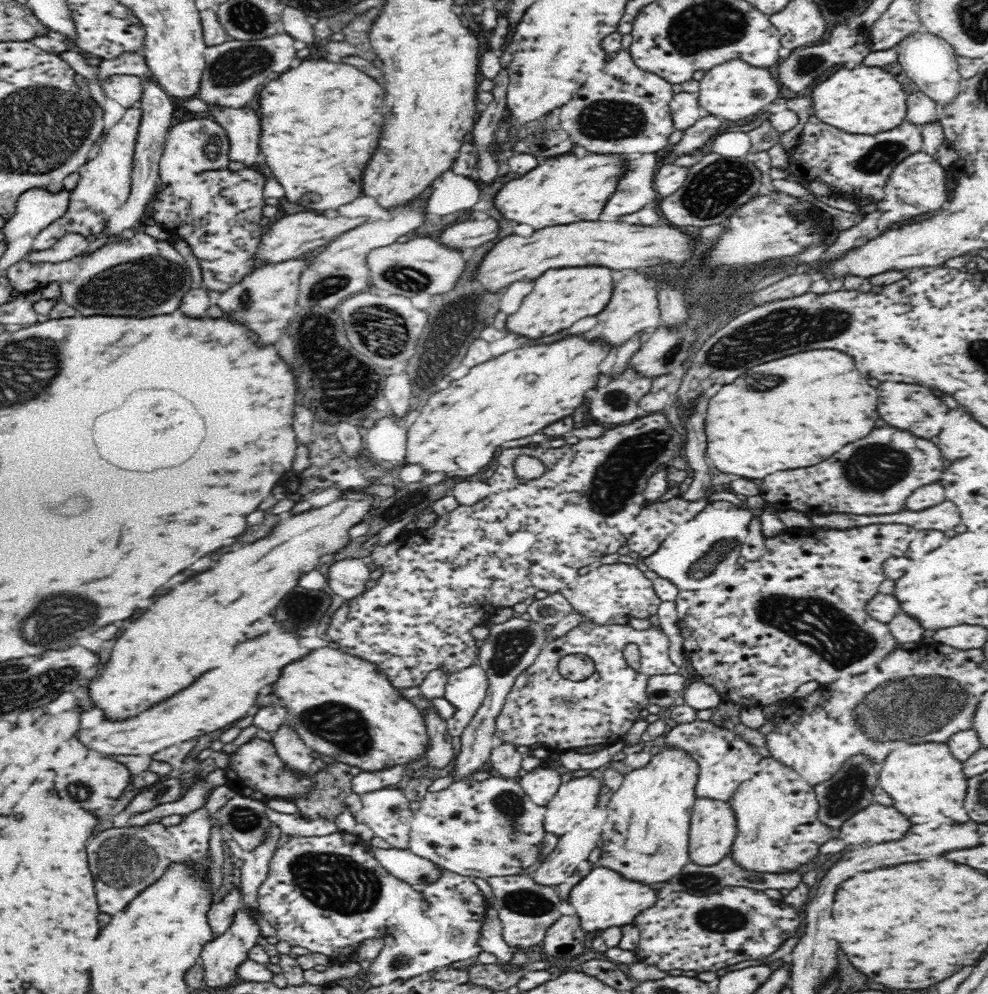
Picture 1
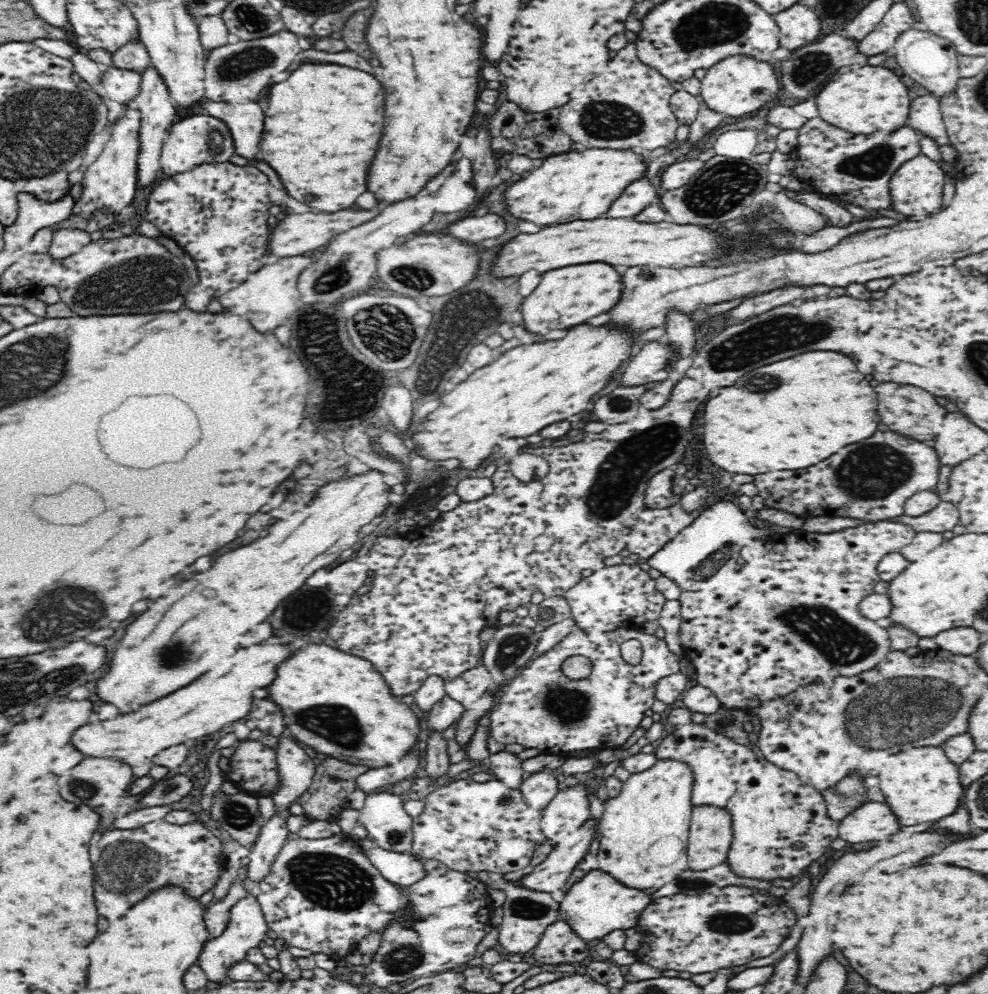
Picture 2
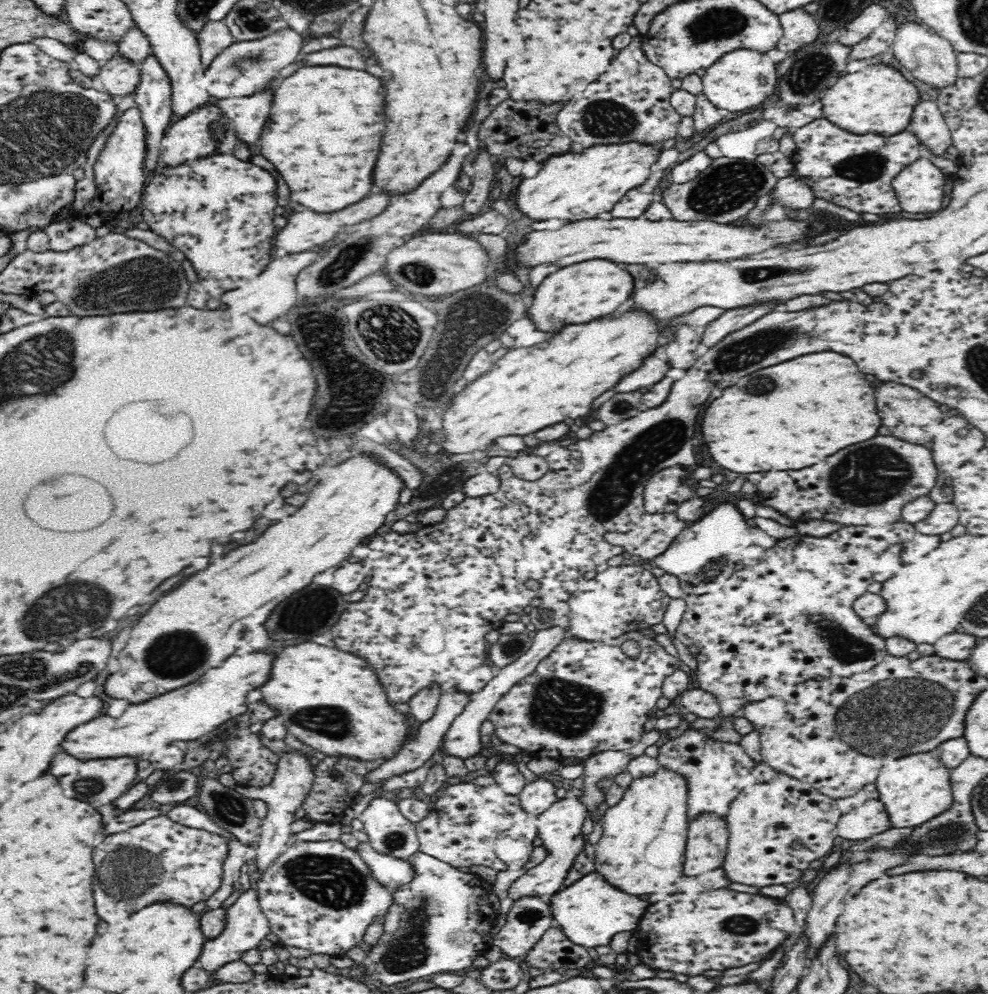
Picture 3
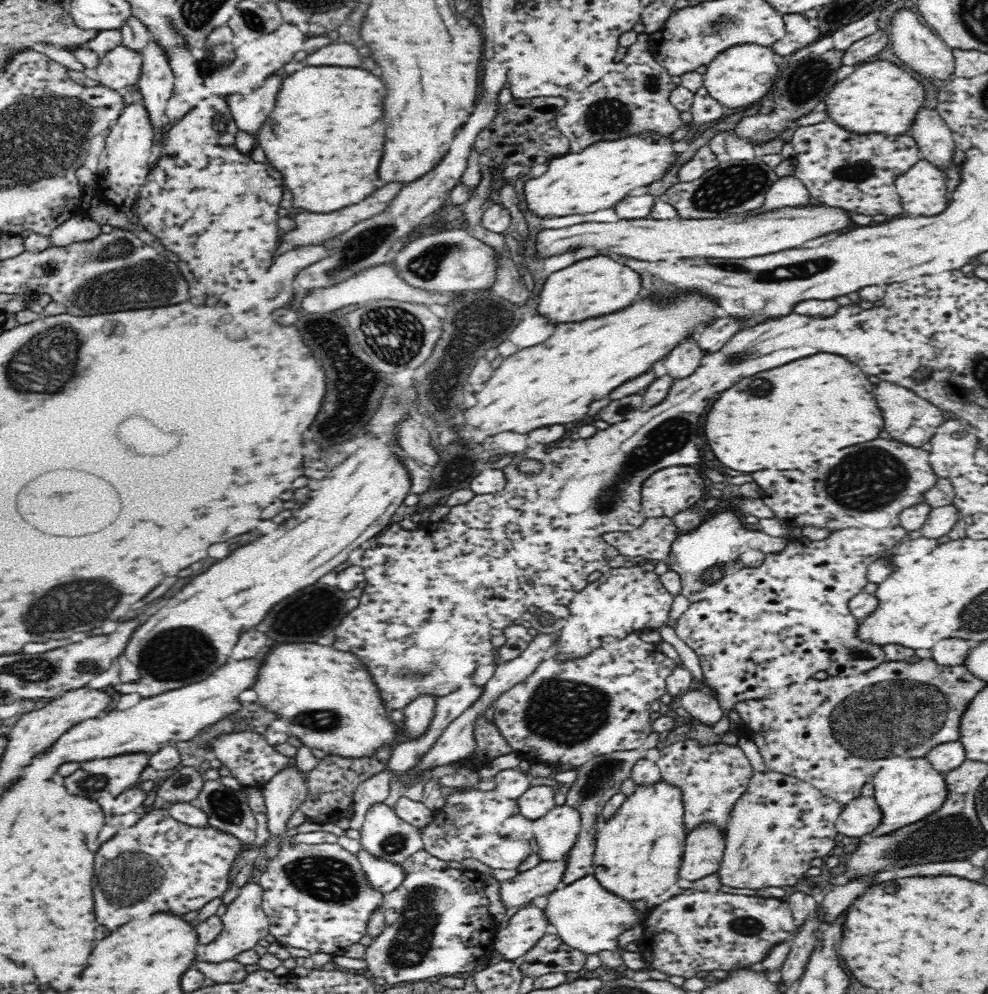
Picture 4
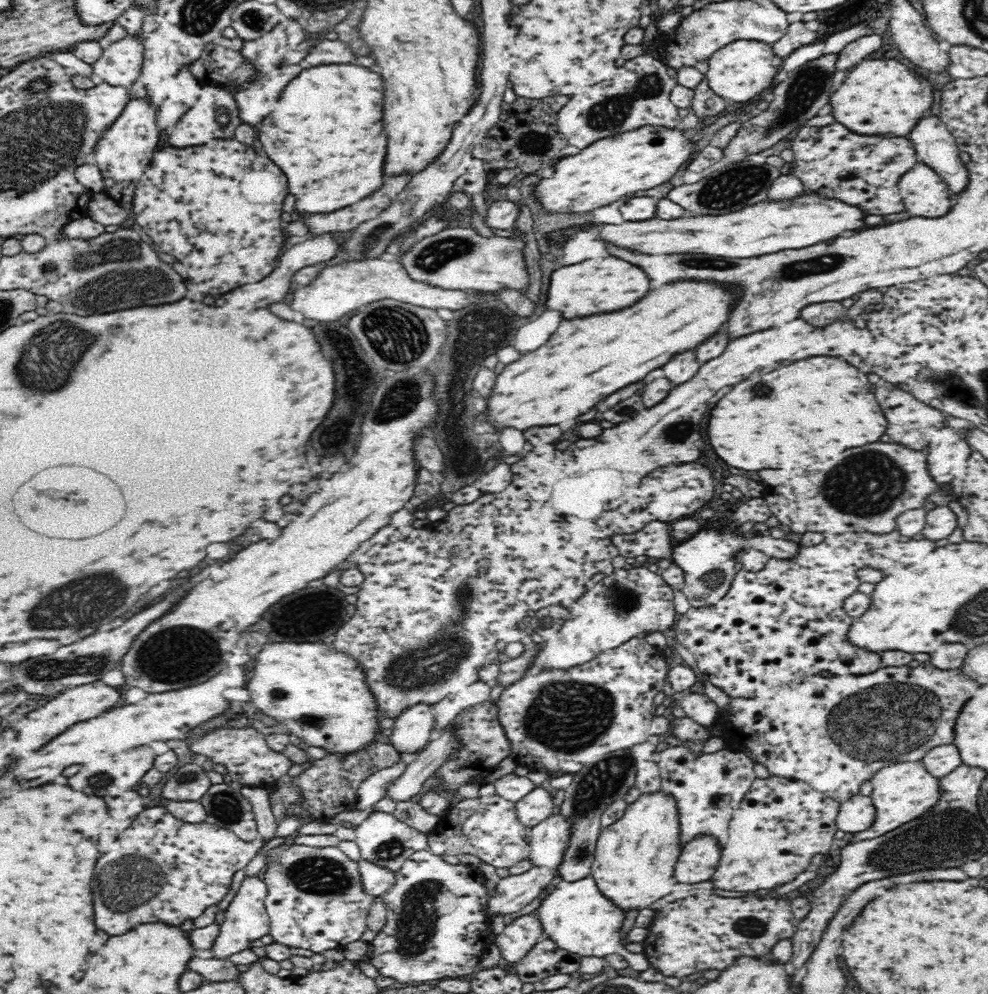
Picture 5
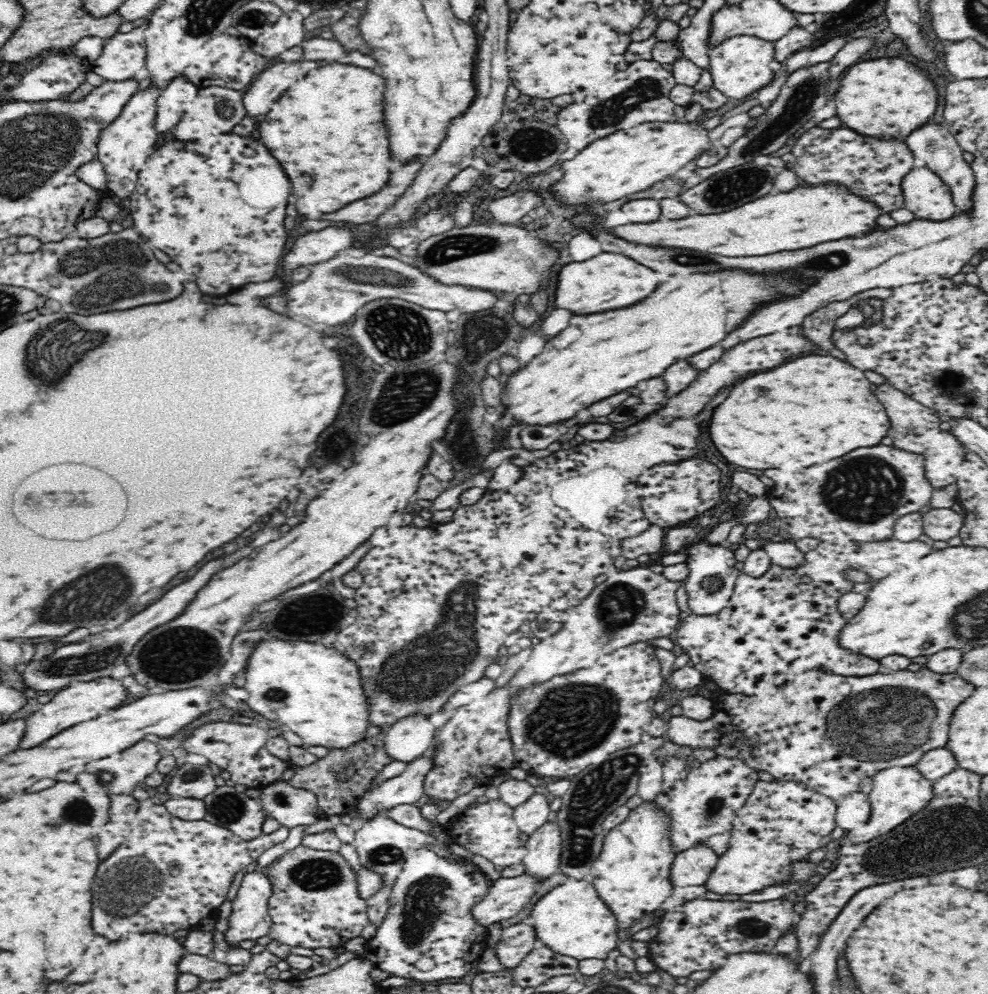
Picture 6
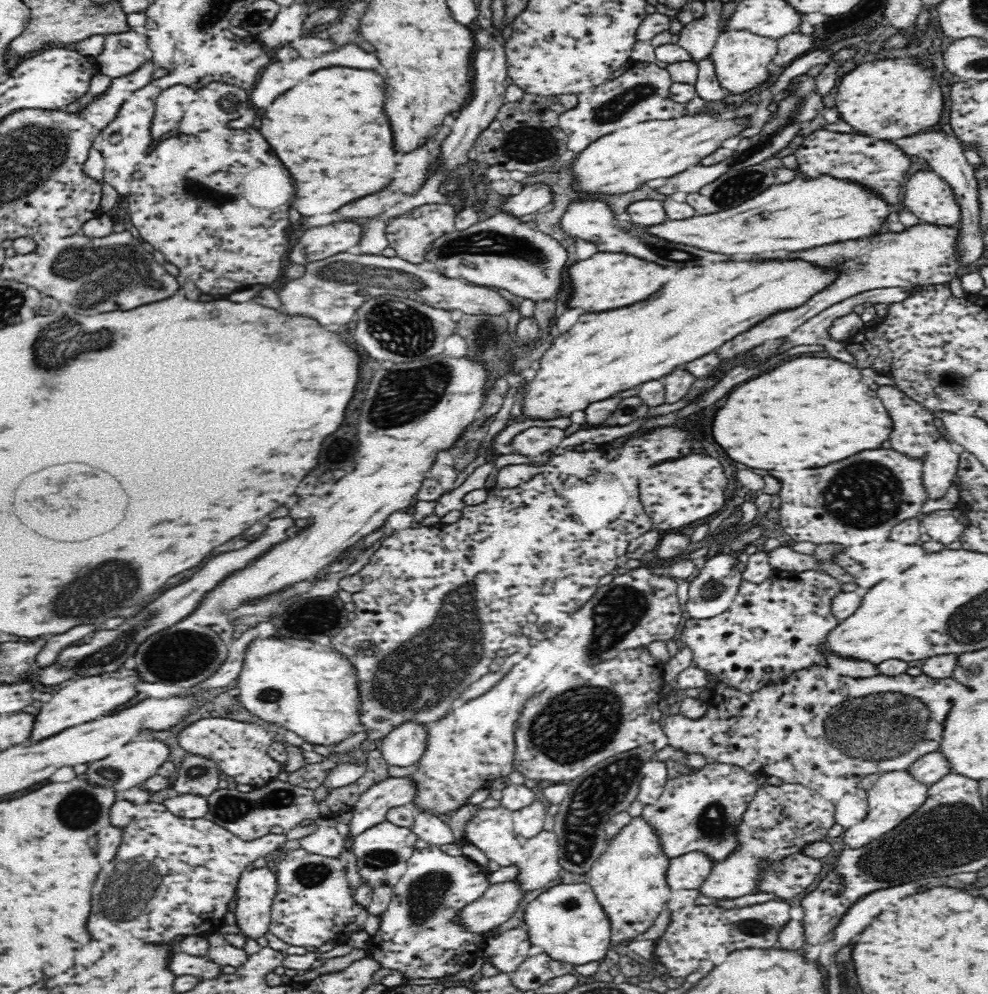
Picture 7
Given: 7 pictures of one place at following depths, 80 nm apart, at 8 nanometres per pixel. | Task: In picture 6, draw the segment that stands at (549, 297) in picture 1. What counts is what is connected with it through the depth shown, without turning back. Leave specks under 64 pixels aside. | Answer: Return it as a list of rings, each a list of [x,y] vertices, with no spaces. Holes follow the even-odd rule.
[[[602,252],[584,262],[566,264],[558,272],[558,282],[554,290],[554,306],[556,309],[570,310],[572,314],[594,314],[604,310],[616,310],[632,306],[654,292],[658,286],[656,272],[650,268],[624,258],[622,254]]]

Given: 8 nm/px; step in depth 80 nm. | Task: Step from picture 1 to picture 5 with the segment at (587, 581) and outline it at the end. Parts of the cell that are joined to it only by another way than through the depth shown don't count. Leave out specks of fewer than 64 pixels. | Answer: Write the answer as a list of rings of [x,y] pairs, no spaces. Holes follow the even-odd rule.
[[[635,565],[631,570],[620,568],[620,570],[614,570],[612,573],[606,574],[603,580],[594,584],[594,588],[590,588],[586,594],[582,594],[582,597],[578,598],[568,608],[570,618],[564,622],[562,634],[558,634],[558,638],[554,638],[554,642],[546,642],[542,646],[542,650],[533,660],[532,669],[559,668],[560,670],[566,670],[592,660],[594,656],[601,652],[621,646],[630,638],[644,638],[654,632],[663,633],[672,626],[672,622],[677,615],[673,604],[674,593],[673,589],[661,578],[659,572],[650,572],[646,567]]]

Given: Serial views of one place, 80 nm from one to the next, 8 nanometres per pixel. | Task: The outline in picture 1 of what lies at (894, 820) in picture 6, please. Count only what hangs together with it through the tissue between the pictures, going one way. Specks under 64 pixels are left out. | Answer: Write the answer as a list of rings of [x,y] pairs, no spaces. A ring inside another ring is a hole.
[[[946,742],[903,743],[892,747],[890,754],[887,754],[880,763],[878,786],[889,794],[893,799],[894,808],[905,814],[912,824],[928,824],[928,822],[943,824],[952,822],[952,818],[964,806],[966,775],[963,762],[952,754]]]

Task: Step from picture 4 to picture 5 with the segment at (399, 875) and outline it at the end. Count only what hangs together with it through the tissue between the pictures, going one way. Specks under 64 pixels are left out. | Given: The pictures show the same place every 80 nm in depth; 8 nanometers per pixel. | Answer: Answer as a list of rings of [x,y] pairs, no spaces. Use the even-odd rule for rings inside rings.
[[[360,858],[357,863],[364,890],[368,894],[380,897],[396,884],[397,873],[384,868],[382,864],[363,858]]]

